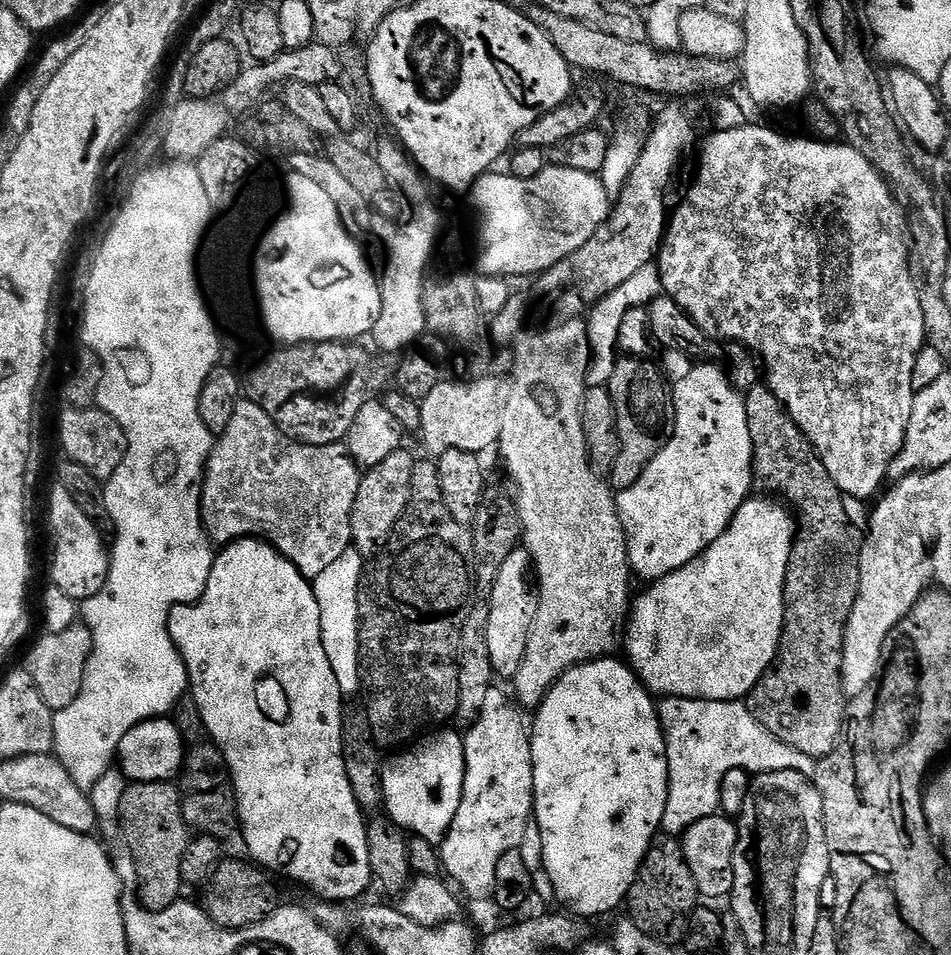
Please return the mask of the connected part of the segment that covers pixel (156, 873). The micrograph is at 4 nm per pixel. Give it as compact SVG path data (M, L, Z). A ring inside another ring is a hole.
M171 781L131 783L123 796L121 817L132 831L132 845L138 861L139 891L148 896L156 908L181 899L184 883L181 878L181 858L192 839L184 820L183 795Z

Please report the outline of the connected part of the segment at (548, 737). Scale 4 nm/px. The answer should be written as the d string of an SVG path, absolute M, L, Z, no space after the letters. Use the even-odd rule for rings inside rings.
M599 658L587 660L578 664L566 674L562 674L552 685L540 707L535 709L536 721L530 724L530 739L532 742L532 765L534 766L534 790L532 803L534 805L534 819L542 832L542 858L544 859L542 872L548 875L556 896L568 908L573 908L575 915L604 916L616 907L623 905L628 898L628 891L638 874L644 855L657 839L661 831L666 802L668 801L668 755L664 741L664 729L660 726L660 714L657 701L651 692L645 688L644 683L636 677L636 673L623 659Z

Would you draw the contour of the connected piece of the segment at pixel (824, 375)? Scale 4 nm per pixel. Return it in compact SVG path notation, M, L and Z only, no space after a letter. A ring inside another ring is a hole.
M750 122L746 126L738 126L736 130L716 130L713 133L713 136L708 136L705 140L703 137L702 143L698 148L698 151L700 150L700 165L696 168L696 177L693 178L692 185L689 186L688 193L684 196L684 201L677 208L674 208L670 219L667 221L667 231L664 233L663 243L658 253L658 267L663 291L670 299L677 303L677 306L708 337L715 338L717 341L720 339L720 342L736 341L744 344L745 347L751 349L752 352L760 357L763 361L763 371L766 373L766 376L769 376L766 380L768 389L781 400L792 421L803 427L805 438L811 442L812 449L820 455L822 466L826 466L830 478L834 478L834 482L840 487L845 497L852 499L853 496L856 500L864 500L879 488L880 478L883 476L884 470L886 472L889 469L890 463L899 455L901 448L904 446L904 429L907 428L910 419L909 413L906 411L906 401L913 391L912 363L915 362L916 355L920 352L920 347L923 349L926 344L924 338L924 319L922 318L922 302L918 302L918 290L914 290L914 278L910 274L910 266L908 265L910 237L908 235L908 217L905 209L901 208L899 202L894 198L894 194L889 190L883 174L855 146L847 142L829 142L819 138L799 140L796 136L783 136L782 133L775 132L772 128L763 128L762 125L756 124L756 122Z

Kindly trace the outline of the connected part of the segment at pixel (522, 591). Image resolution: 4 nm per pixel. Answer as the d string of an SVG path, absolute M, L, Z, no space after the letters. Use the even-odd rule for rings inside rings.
M524 550L512 551L497 571L485 632L486 649L497 677L513 679L520 669L529 630L537 614L538 598L534 595L533 572L532 557Z

